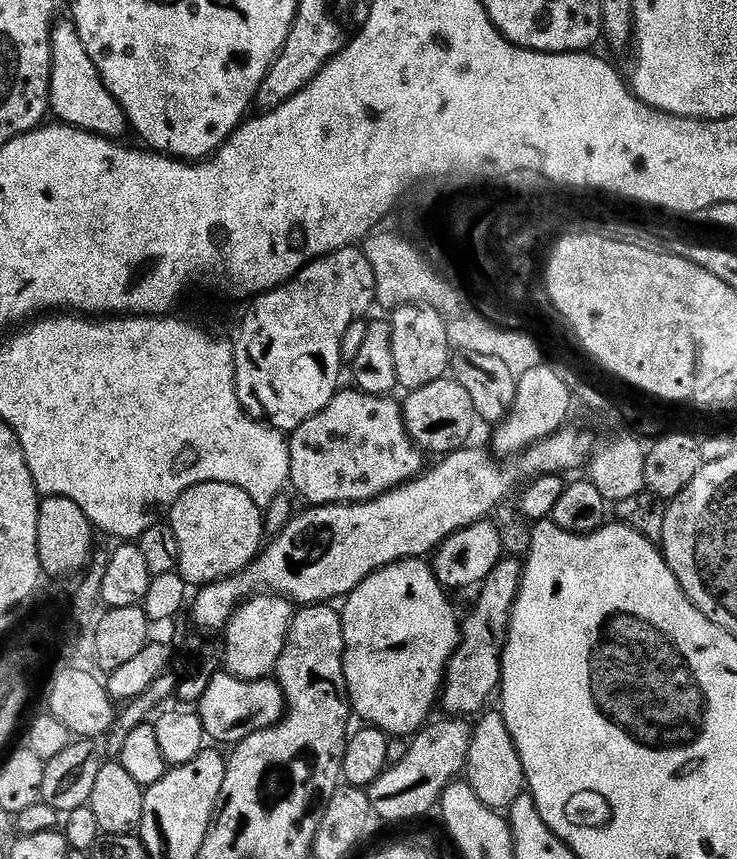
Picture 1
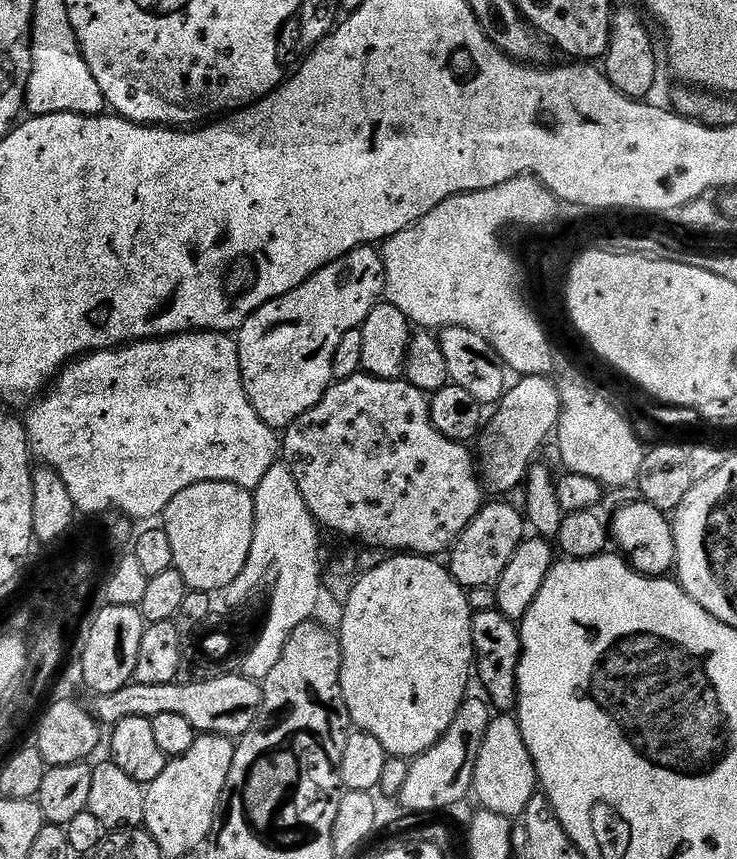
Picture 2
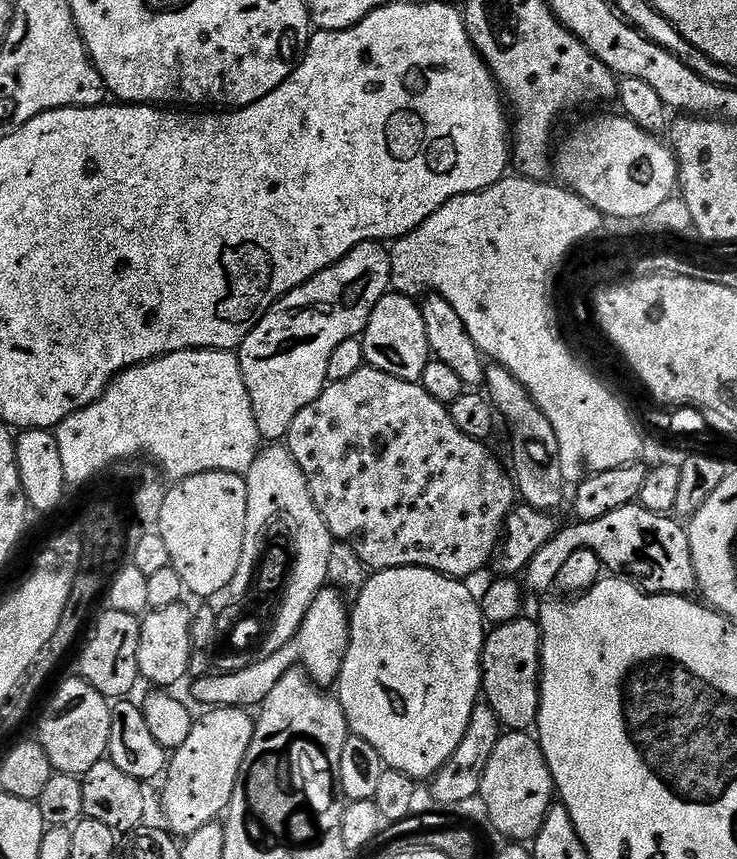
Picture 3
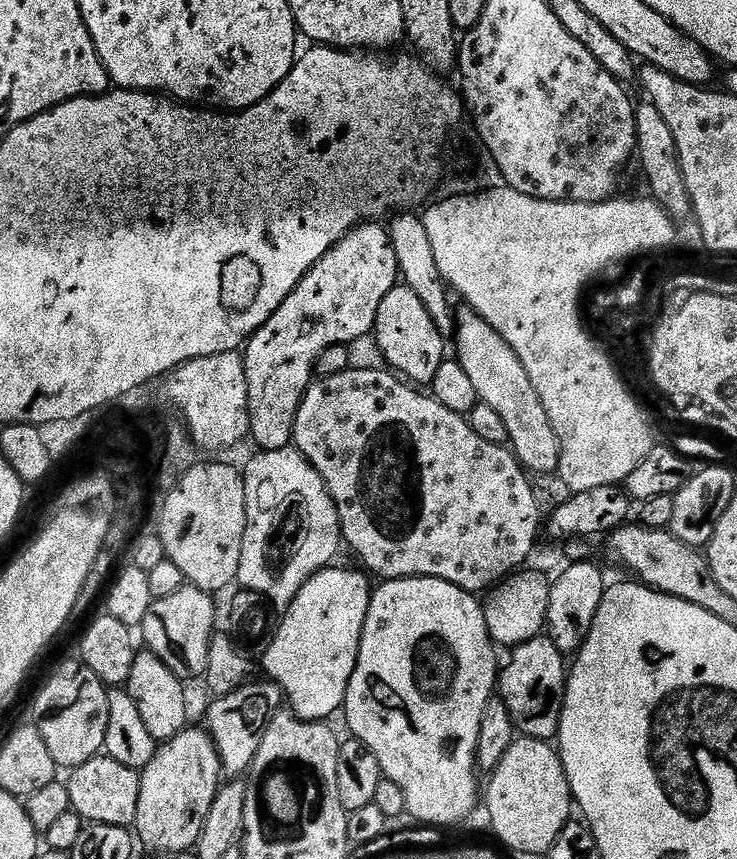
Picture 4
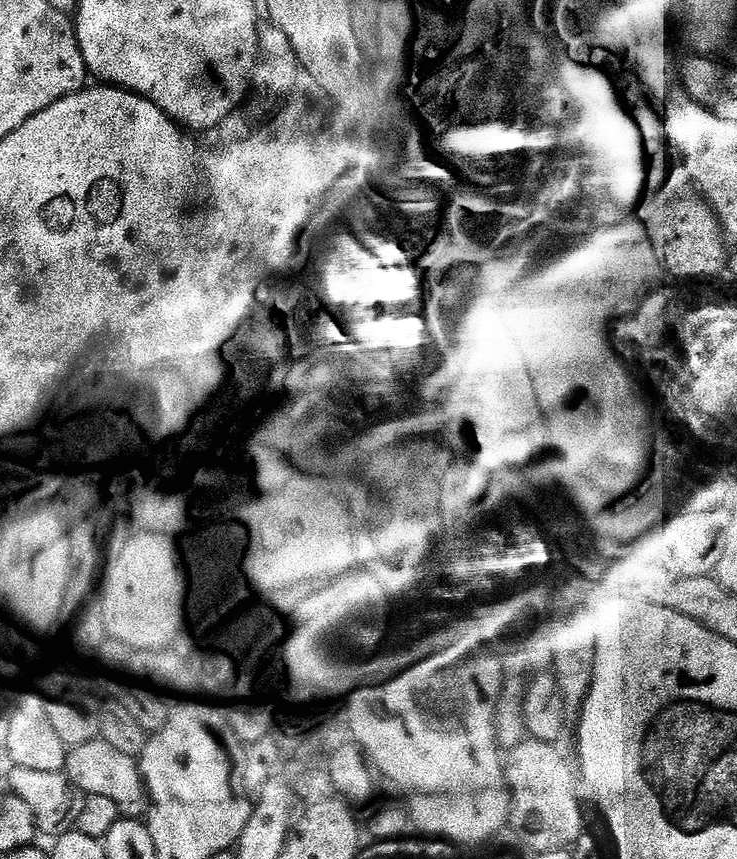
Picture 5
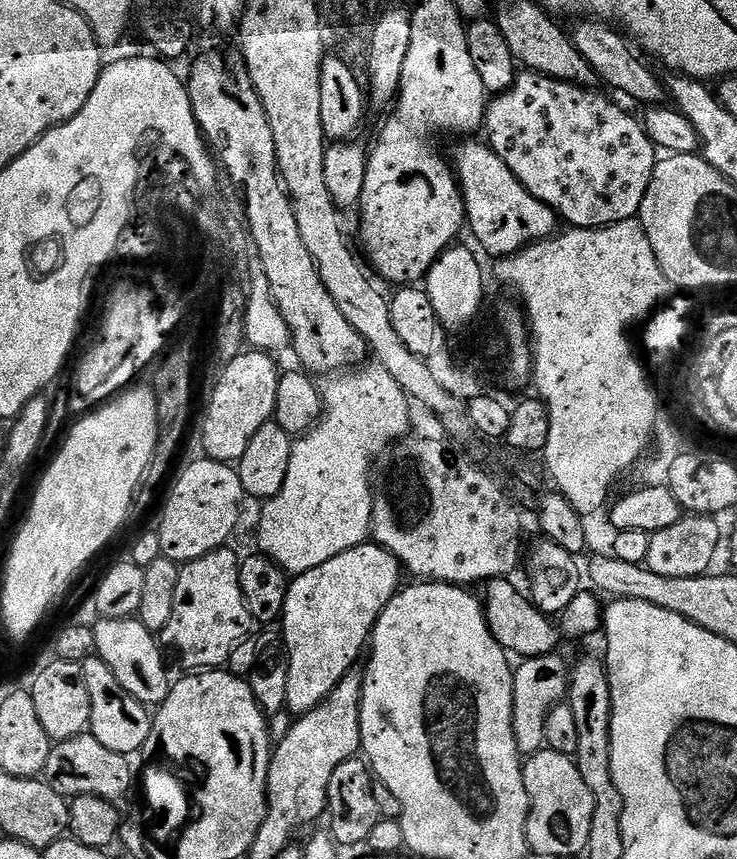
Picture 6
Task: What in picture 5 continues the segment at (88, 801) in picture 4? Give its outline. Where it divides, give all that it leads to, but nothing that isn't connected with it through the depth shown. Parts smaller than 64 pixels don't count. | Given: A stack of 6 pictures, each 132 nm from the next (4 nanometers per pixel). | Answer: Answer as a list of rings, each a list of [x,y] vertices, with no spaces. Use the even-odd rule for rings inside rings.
[[[97,738],[73,748],[65,755],[63,775],[67,783],[84,796],[93,796],[96,800],[109,800],[124,818],[136,818],[141,815],[146,804],[144,780],[140,777],[140,766],[136,756],[122,754],[114,750],[110,742]]]

